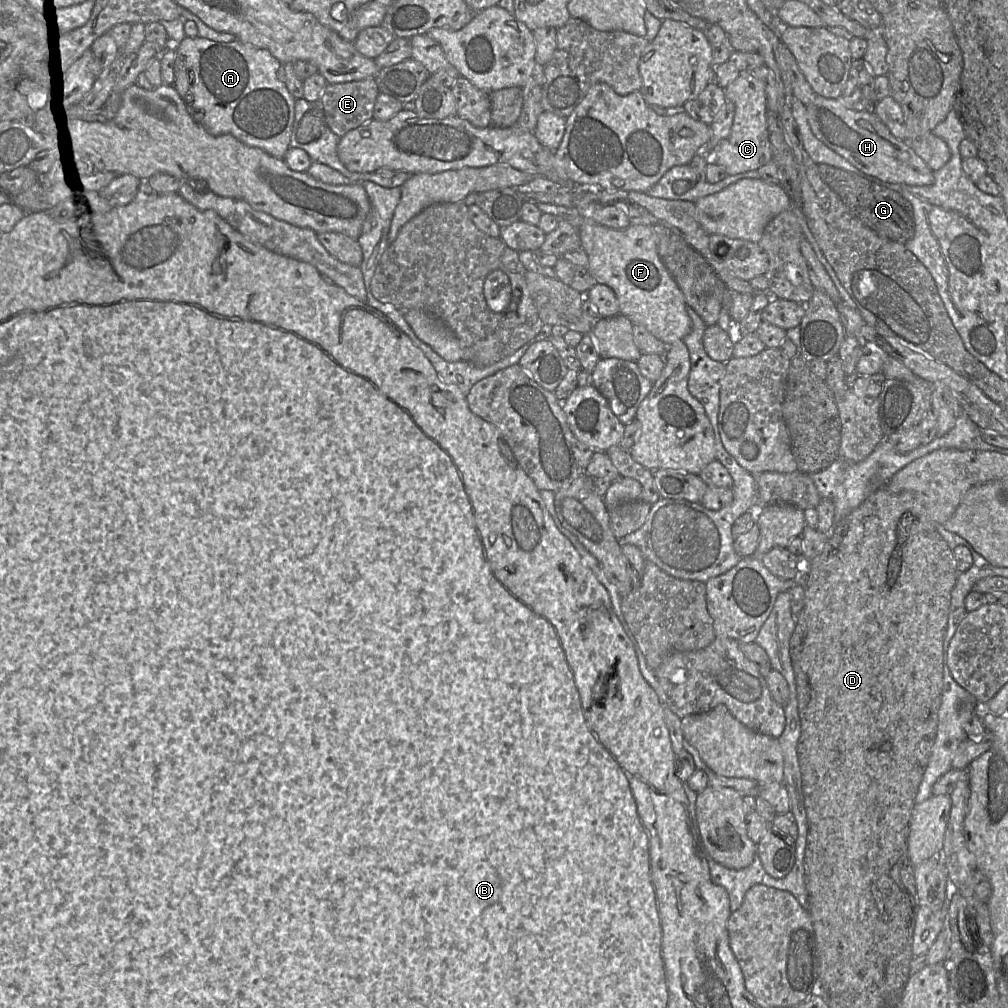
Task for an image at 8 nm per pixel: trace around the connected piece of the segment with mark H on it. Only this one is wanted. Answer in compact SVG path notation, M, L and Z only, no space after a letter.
M816 95L807 106L807 119L813 134L820 141L866 174L886 182L910 186L934 182L933 171L908 146L908 141L894 137L873 111L851 110L841 102L841 97L830 99Z

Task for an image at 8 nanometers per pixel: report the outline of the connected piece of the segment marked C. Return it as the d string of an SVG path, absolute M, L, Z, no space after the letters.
M741 71L739 76L725 89L725 97L734 104L734 118L730 135L713 148L709 155L711 161L722 166L728 175L757 171L772 160L772 146L767 127L767 96L762 80L750 71Z

